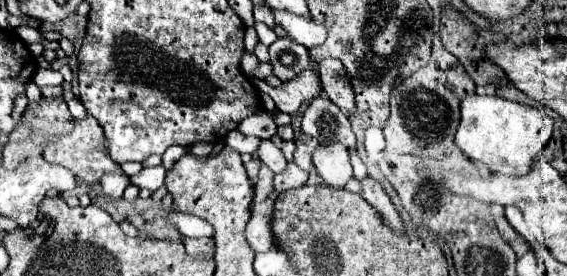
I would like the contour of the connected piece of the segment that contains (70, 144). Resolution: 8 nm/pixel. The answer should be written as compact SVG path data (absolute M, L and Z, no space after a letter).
M90 114L84 118L84 120L74 120L74 124L84 124L84 126L76 126L72 134L66 134L62 138L58 138L54 144L50 144L46 150L44 150L44 158L54 162L54 164L60 164L60 166L66 166L68 170L72 170L80 180L84 180L86 184L94 184L98 182L106 172L122 172L118 164L114 164L110 160L110 156L104 154L104 132L98 124L98 120L94 120Z

